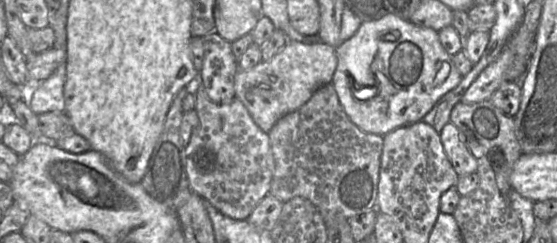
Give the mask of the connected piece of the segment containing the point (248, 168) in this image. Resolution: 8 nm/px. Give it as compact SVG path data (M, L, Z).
M199 79L193 85L196 96L194 110L198 114L199 123L194 127L190 141L184 149L189 185L193 192L222 214L236 220L247 219L257 204L270 192L273 159L268 133L253 121L238 98L235 97L228 104L217 104L209 98Z

